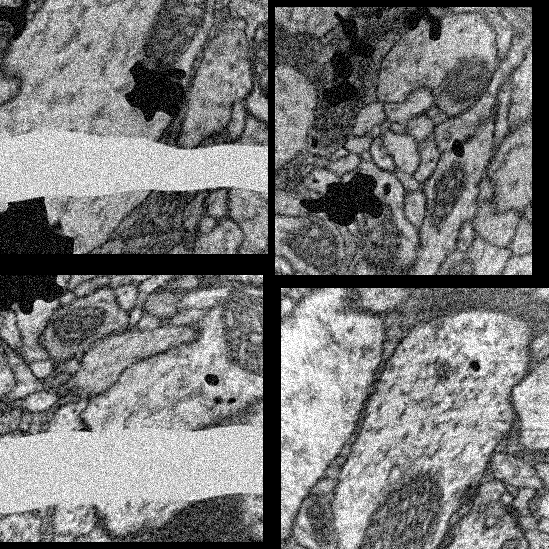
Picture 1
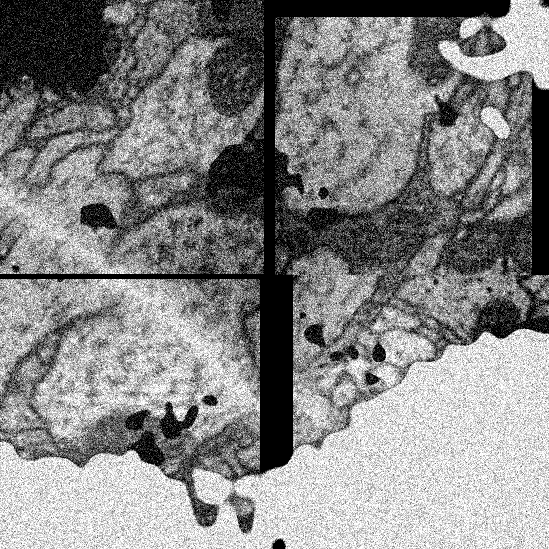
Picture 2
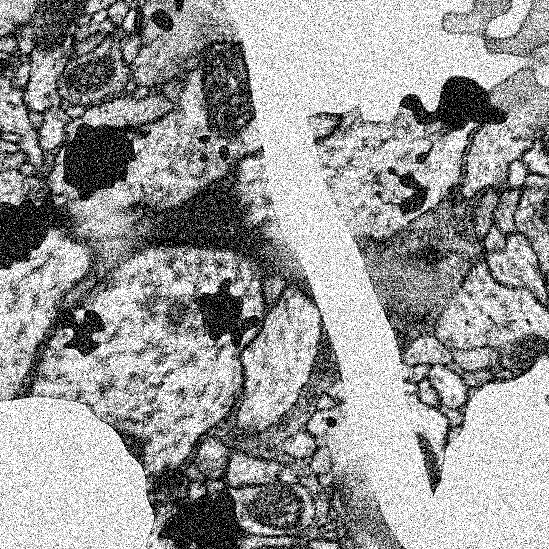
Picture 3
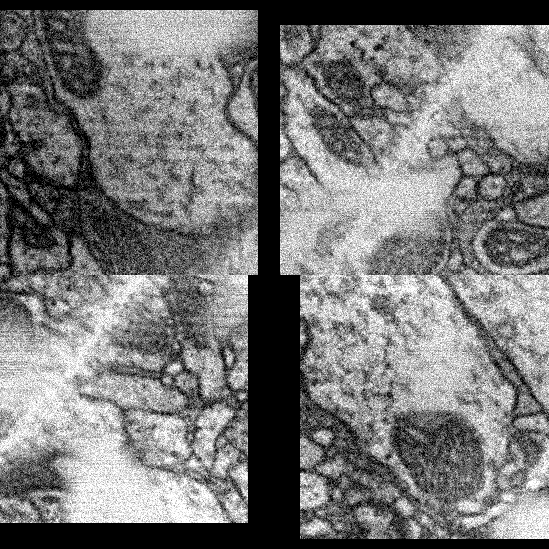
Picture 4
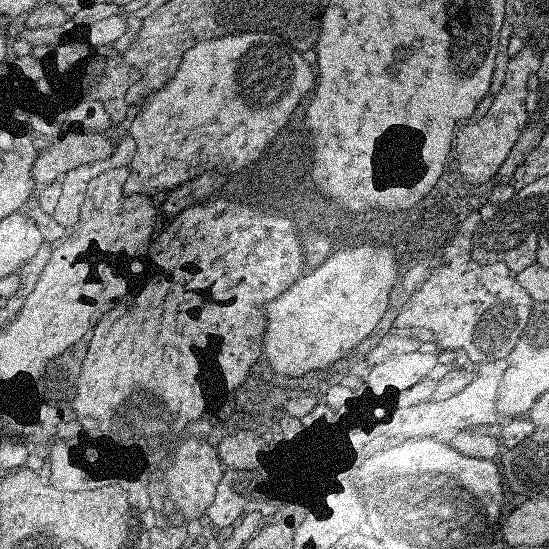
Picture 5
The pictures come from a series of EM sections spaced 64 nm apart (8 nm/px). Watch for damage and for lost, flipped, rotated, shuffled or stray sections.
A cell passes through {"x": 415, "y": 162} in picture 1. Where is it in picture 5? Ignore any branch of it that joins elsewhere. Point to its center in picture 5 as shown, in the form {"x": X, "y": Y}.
{"x": 396, "y": 375}

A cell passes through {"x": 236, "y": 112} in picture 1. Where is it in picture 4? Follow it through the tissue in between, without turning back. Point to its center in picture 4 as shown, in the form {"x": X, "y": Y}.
{"x": 17, "y": 167}

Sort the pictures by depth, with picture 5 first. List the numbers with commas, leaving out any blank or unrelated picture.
5, 2, 4, 3, 1

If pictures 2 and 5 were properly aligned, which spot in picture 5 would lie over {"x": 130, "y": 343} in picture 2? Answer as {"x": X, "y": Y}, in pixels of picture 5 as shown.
{"x": 135, "y": 323}

